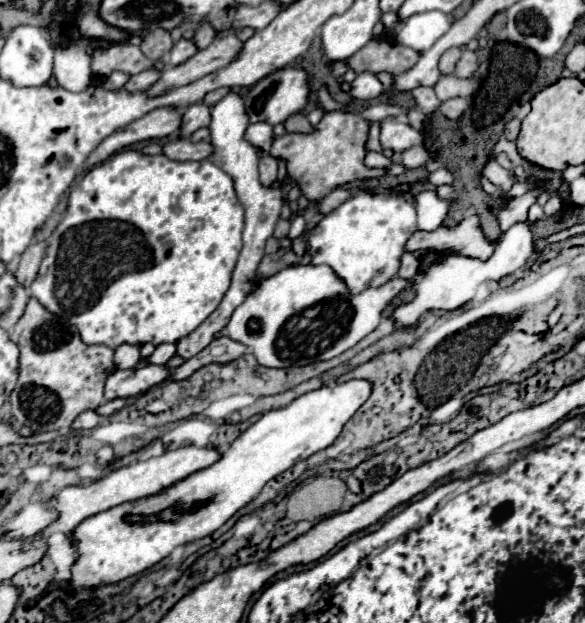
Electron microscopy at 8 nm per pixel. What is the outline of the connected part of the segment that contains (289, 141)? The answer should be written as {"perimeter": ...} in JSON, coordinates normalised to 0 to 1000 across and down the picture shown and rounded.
{"perimeter":[[[557,180],[547,199],[530,215],[485,215],[468,225],[462,250],[492,260],[492,283],[513,299],[516,311],[530,321],[550,321],[568,302],[602,295],[609,289],[632,289],[656,283],[656,273],[622,266],[622,231],[629,222],[629,196],[598,180]]]}

